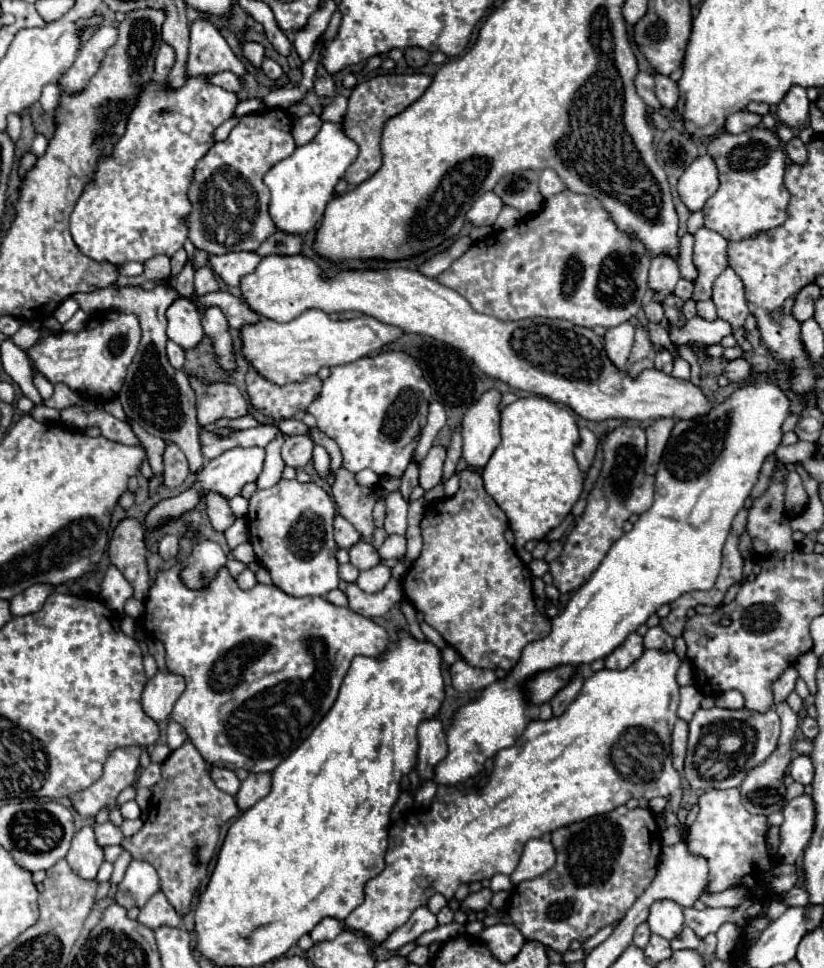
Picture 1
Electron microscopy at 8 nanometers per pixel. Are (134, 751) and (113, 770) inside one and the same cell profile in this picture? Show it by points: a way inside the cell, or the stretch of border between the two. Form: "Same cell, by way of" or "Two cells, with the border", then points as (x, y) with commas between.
Same cell, by way of (123, 761)

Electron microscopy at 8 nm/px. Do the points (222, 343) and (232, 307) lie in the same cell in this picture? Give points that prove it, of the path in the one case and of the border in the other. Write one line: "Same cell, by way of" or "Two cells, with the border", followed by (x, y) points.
Two cells, with the border (200, 310), (209, 308), (210, 306), (217, 306), (218, 308), (221, 308), (222, 312), (224, 312), (224, 316), (226, 316), (227, 318), (229, 328)

